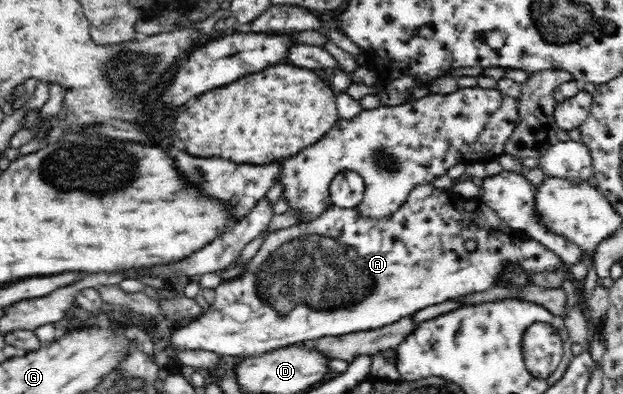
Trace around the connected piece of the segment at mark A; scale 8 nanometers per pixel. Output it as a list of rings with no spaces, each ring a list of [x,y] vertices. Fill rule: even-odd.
[[[421,183],[415,185],[405,203],[391,213],[389,217],[383,219],[370,219],[370,217],[363,217],[357,208],[341,208],[335,204],[327,207],[319,217],[315,219],[307,219],[307,221],[299,221],[297,225],[287,227],[287,229],[277,229],[267,233],[261,247],[256,251],[255,255],[247,261],[244,265],[243,273],[239,277],[227,279],[222,281],[214,289],[214,300],[202,314],[187,323],[184,326],[175,327],[175,331],[170,334],[167,350],[177,357],[181,351],[185,350],[203,350],[218,354],[220,357],[234,356],[240,358],[259,357],[265,353],[273,350],[287,347],[289,345],[296,345],[300,343],[309,343],[316,341],[320,337],[325,336],[344,336],[348,333],[355,333],[355,331],[376,330],[385,325],[391,325],[403,317],[414,315],[417,311],[429,307],[429,305],[437,305],[443,303],[445,300],[457,300],[459,296],[466,296],[472,293],[479,293],[491,289],[493,286],[498,286],[502,273],[511,265],[519,264],[523,268],[525,274],[535,277],[541,272],[567,272],[567,265],[548,247],[545,247],[539,241],[535,241],[530,235],[524,231],[513,229],[509,227],[485,202],[475,198],[465,198],[454,195],[451,191],[443,191],[433,186],[432,183]],[[467,239],[475,239],[477,241],[477,248],[474,251],[468,252],[463,242]]]

